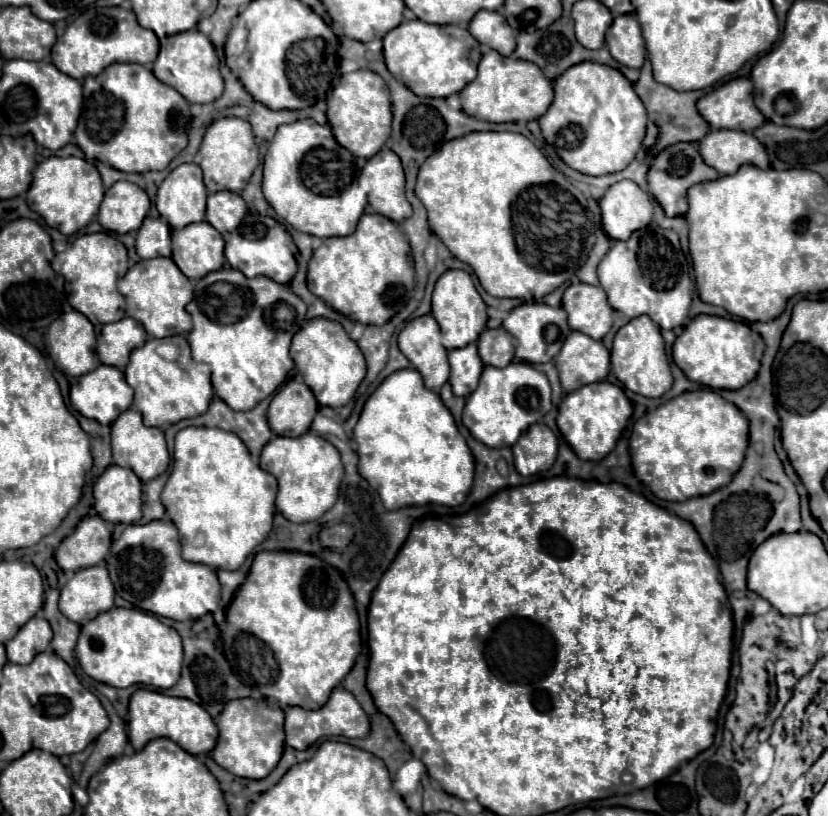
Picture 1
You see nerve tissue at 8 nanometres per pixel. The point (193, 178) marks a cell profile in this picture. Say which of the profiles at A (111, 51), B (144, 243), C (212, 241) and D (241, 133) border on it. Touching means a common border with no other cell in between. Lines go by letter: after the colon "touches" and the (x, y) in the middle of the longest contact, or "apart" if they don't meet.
A: apart
B: touches (165, 221)
C: touches (188, 224)
D: touches (203, 176)

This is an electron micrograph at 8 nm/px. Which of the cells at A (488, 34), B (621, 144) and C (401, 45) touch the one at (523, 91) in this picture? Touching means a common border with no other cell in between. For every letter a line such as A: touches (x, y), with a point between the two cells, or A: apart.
A: touches (498, 52)
B: touches (551, 102)
C: touches (476, 73)

